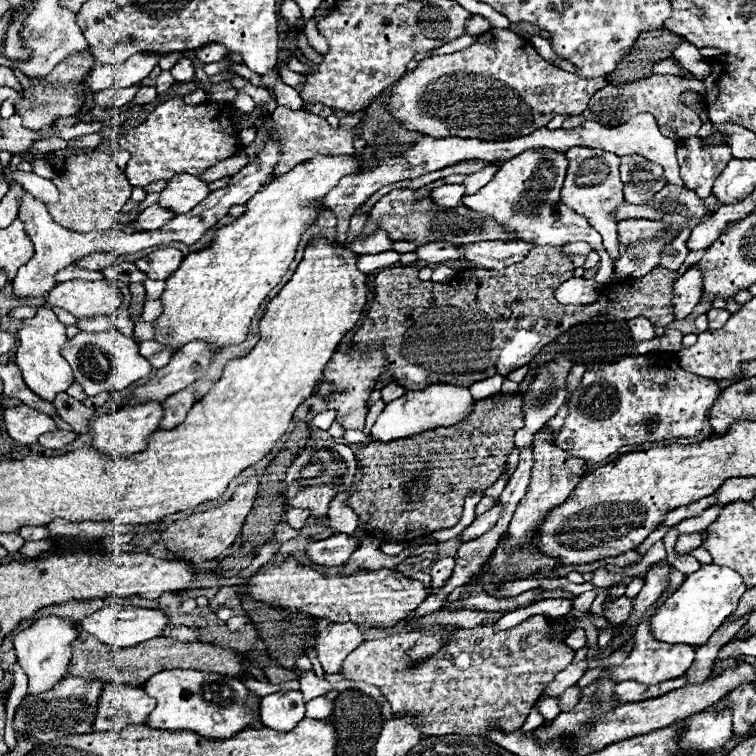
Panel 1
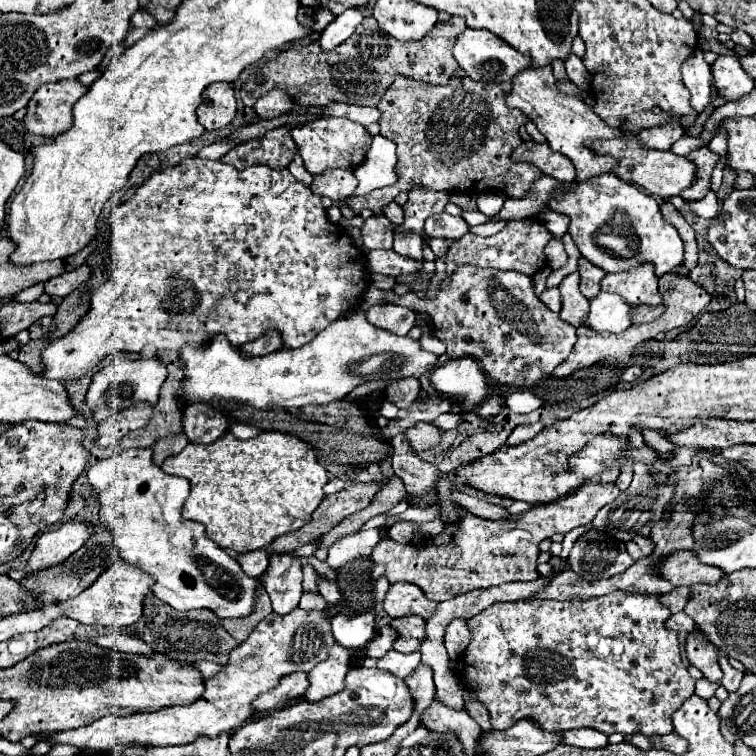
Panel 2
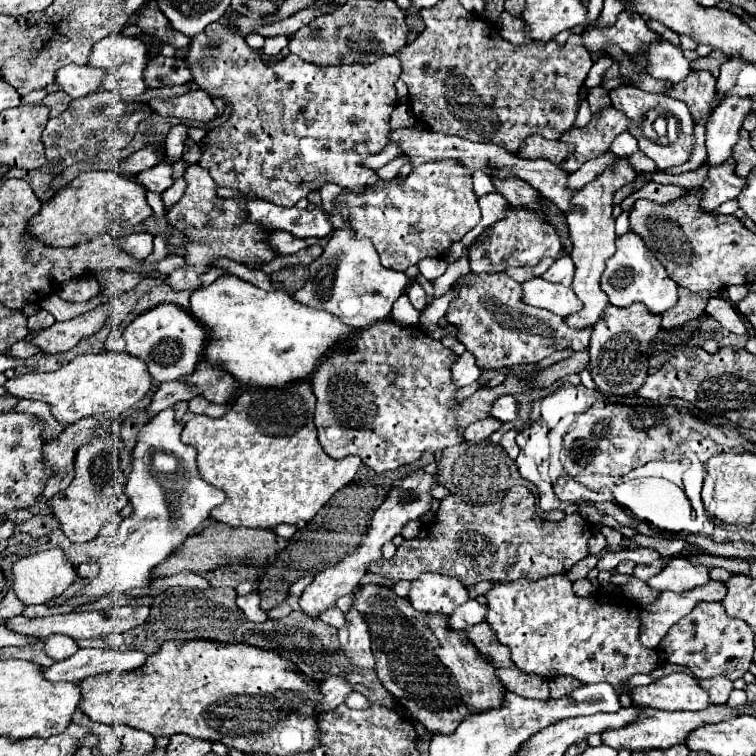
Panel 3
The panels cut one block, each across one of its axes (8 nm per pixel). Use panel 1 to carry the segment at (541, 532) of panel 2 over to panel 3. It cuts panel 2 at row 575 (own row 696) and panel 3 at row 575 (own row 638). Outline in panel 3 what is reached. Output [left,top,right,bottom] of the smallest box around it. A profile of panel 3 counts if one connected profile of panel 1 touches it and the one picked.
[368,486,594,586]

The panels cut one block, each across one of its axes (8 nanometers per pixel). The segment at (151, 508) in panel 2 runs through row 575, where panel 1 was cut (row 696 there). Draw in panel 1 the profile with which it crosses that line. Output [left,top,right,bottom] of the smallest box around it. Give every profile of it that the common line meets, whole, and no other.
[144,670,254,738]

